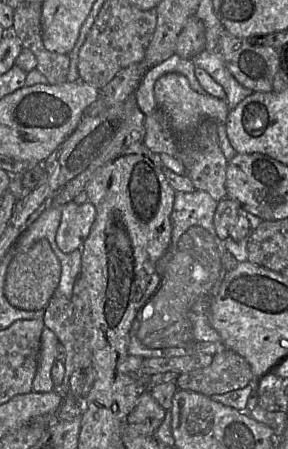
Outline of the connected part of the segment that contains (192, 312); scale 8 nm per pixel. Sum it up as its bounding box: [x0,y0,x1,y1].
[128,192,226,358]

